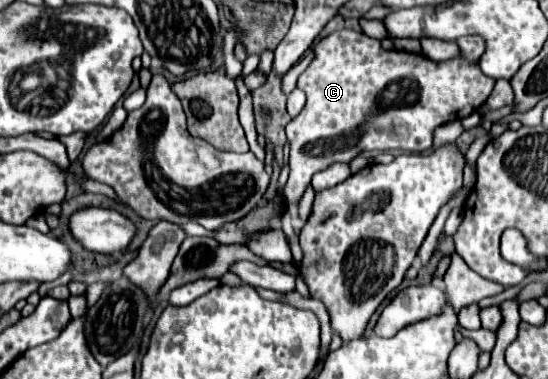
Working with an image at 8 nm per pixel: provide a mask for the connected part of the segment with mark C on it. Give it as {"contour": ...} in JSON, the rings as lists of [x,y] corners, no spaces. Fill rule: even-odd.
{"contour":[[[339,30],[317,44],[313,44],[313,60],[305,68],[305,72],[297,78],[297,88],[307,94],[307,104],[299,116],[295,116],[287,124],[287,140],[291,146],[289,152],[289,180],[277,192],[273,200],[259,202],[247,216],[223,224],[219,230],[209,232],[197,224],[185,224],[187,236],[211,236],[221,244],[241,244],[247,246],[255,234],[271,230],[271,218],[281,216],[289,206],[299,204],[305,194],[311,176],[329,168],[333,162],[351,162],[357,154],[365,150],[405,150],[405,152],[425,152],[433,146],[433,132],[437,126],[447,124],[451,120],[461,120],[483,106],[489,98],[495,80],[485,76],[477,62],[485,50],[485,40],[481,36],[465,36],[457,40],[463,58],[447,60],[447,62],[431,62],[427,56],[417,56],[399,50],[385,50],[377,38],[371,38],[363,32],[355,30]]]}

